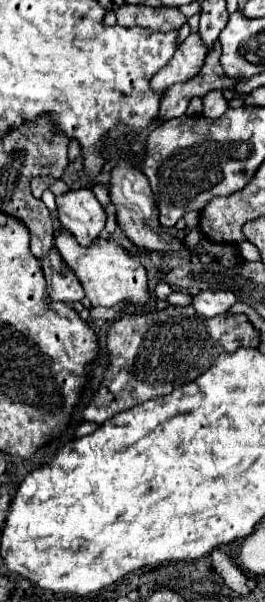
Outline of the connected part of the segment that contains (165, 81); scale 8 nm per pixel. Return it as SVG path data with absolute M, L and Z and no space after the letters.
M189 34L187 40L175 50L173 58L167 62L165 68L161 68L153 80L153 90L167 90L169 86L177 82L187 82L191 76L199 74L205 56L207 56L207 44L201 40L199 34Z

